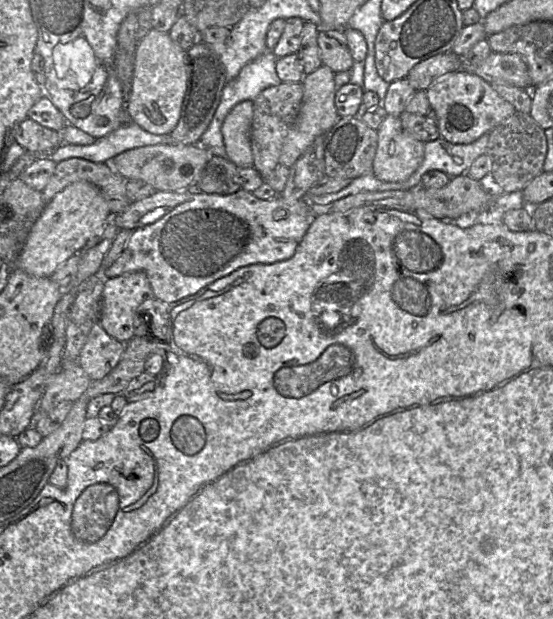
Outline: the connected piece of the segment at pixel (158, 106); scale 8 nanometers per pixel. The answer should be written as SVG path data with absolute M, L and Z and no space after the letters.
M150 30L139 41L127 115L145 131L163 135L170 134L176 127L187 88L187 54L173 42L167 32Z

